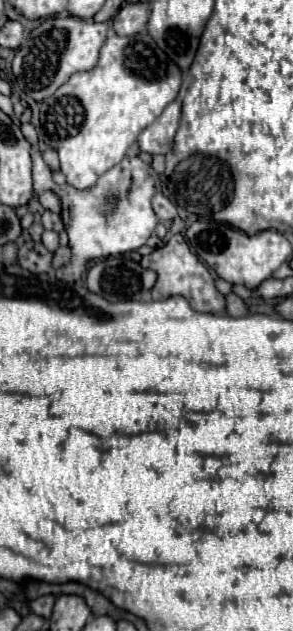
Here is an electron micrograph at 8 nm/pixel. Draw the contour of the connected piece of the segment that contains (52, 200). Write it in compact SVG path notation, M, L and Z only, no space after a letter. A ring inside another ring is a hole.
M45 191L45 193L41 193L39 201L41 201L41 205L43 205L45 209L49 209L49 211L53 211L53 213L59 213L59 211L61 211L59 197L57 197L53 191Z

